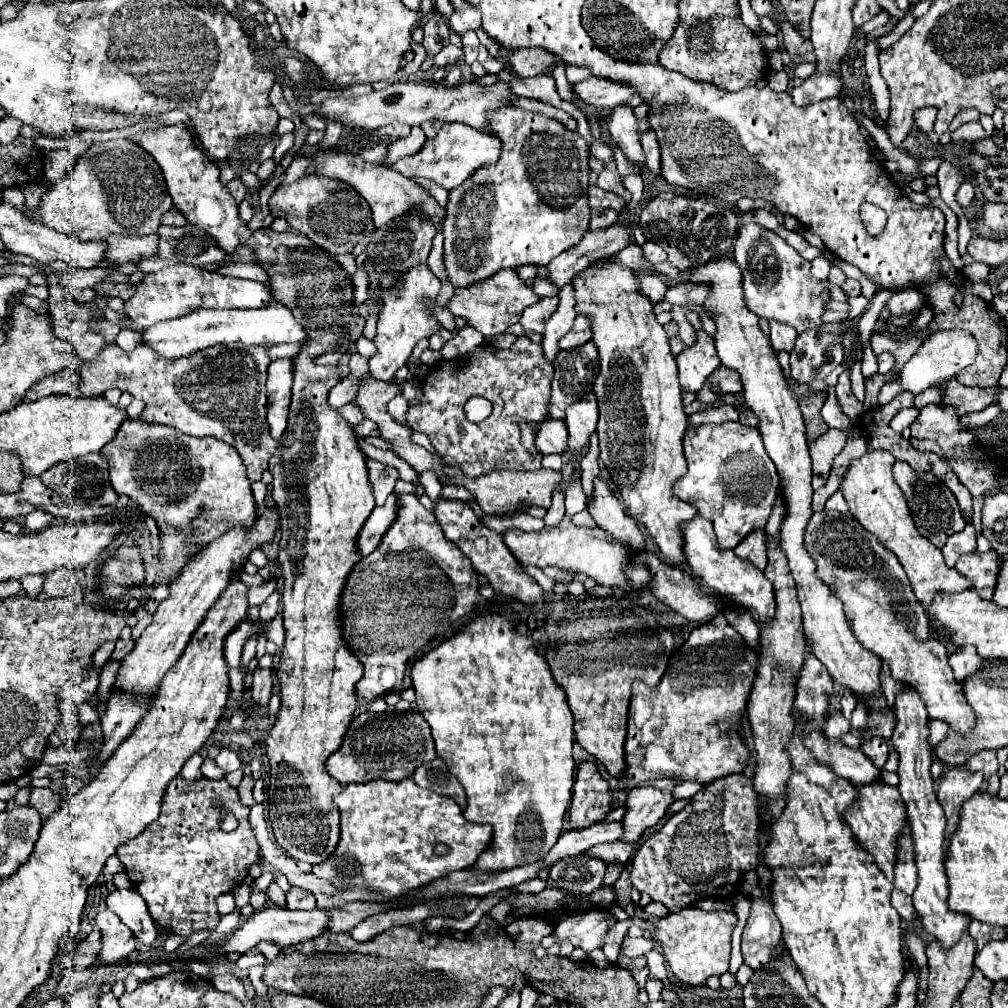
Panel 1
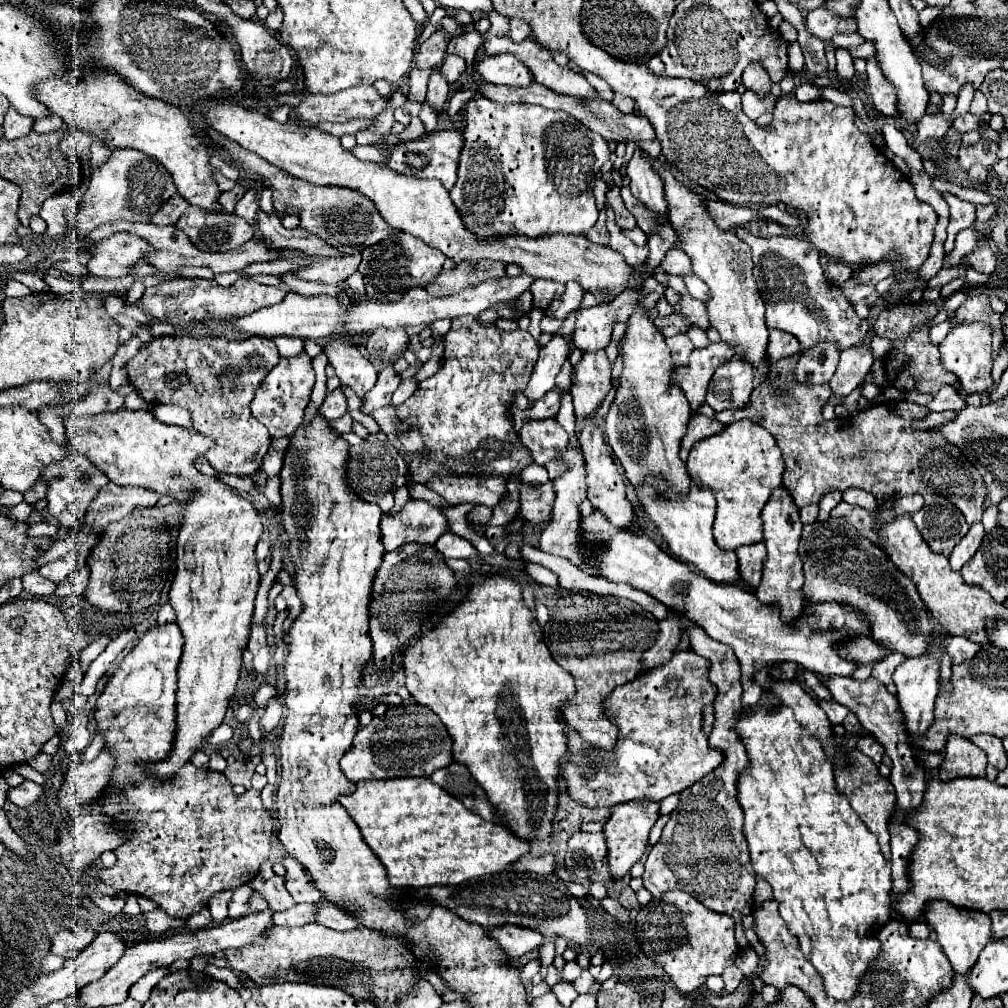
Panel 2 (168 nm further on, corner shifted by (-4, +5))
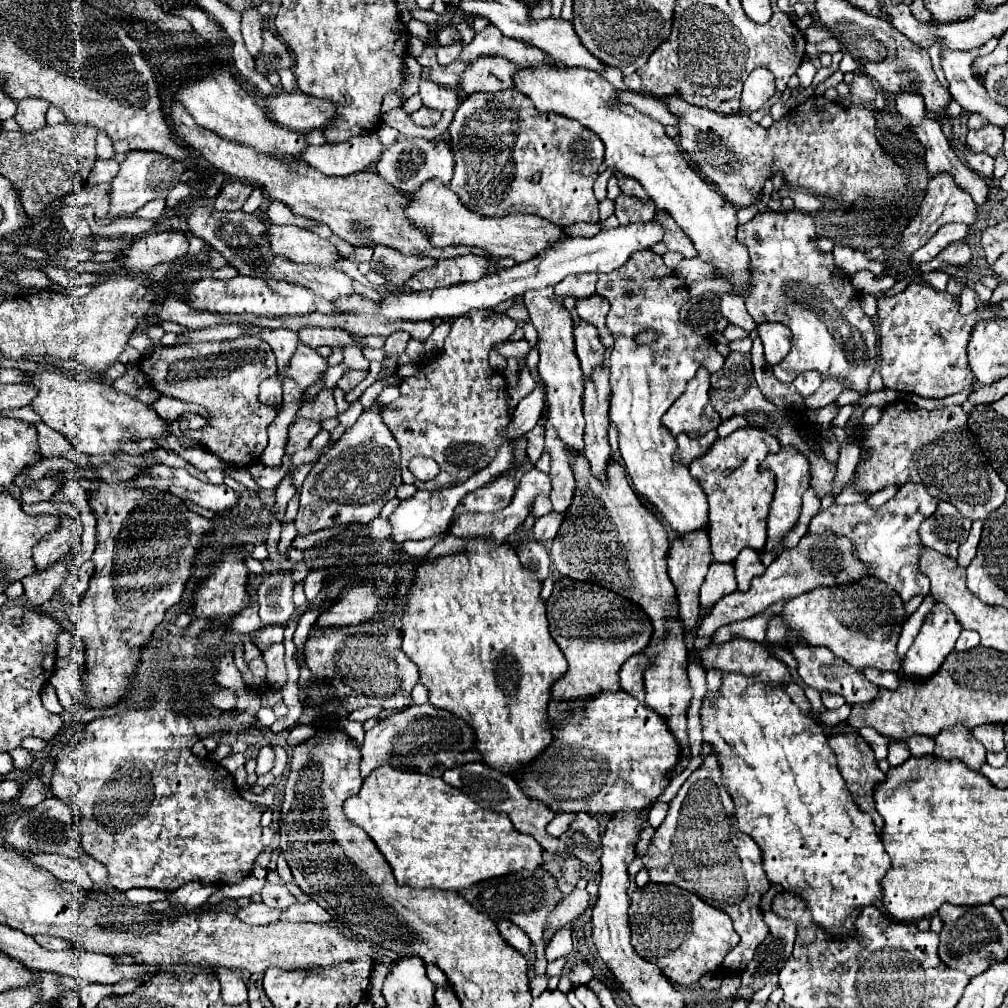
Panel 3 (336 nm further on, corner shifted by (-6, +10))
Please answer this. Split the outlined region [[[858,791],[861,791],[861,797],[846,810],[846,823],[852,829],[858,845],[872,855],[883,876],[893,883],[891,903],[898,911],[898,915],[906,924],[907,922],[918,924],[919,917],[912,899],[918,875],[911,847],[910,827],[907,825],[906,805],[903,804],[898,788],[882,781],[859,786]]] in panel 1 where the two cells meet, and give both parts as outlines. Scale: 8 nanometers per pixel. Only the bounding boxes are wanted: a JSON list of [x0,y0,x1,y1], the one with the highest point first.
[[846,781,907,883],[891,826,919,924]]

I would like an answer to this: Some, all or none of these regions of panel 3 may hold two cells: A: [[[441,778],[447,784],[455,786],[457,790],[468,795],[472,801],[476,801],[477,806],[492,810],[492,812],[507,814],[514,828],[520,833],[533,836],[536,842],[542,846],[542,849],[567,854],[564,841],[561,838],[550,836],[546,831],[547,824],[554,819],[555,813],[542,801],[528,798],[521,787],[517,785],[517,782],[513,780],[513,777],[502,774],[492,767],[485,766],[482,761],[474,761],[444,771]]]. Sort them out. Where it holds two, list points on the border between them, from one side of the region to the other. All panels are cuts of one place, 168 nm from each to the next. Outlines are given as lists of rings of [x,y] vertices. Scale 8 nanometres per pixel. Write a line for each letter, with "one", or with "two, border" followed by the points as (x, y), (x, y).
A: one

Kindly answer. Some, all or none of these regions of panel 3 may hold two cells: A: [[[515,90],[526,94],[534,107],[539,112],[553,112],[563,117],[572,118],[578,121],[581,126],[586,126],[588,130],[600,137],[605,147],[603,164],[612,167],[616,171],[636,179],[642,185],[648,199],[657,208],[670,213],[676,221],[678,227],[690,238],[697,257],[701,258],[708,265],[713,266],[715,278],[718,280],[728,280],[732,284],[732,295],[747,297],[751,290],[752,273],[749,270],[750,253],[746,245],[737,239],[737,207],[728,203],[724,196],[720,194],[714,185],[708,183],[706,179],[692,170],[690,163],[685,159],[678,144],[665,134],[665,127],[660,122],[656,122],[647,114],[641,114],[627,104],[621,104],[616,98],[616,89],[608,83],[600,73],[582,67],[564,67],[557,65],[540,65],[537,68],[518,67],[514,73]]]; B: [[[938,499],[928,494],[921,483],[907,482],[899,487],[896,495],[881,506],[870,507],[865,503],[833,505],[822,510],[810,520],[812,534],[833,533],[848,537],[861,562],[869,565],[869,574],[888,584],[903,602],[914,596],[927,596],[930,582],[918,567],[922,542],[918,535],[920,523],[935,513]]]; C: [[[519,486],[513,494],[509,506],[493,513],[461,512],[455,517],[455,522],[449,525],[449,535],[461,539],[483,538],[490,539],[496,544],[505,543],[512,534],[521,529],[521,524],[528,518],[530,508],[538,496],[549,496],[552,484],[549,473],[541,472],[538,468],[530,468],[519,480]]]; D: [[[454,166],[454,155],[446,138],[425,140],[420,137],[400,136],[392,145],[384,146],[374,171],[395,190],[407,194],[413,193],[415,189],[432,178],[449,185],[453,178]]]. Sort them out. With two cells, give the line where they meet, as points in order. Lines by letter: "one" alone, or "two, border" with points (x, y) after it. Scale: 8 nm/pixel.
A: one
B: one
C: one
D: one

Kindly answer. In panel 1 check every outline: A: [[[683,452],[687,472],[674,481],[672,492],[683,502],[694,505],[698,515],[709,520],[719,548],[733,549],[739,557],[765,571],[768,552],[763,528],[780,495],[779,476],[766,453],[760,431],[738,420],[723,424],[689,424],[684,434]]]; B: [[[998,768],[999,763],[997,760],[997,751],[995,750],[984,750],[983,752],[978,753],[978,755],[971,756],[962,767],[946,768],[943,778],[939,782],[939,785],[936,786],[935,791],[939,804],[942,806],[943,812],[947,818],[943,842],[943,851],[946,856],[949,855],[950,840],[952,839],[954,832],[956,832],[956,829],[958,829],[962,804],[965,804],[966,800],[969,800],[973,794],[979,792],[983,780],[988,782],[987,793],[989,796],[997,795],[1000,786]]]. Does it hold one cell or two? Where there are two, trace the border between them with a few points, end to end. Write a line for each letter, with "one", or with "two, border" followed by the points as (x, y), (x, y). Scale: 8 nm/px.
A: two, border (762, 528), (757, 527), (750, 531), (733, 549)
B: two, border (965, 765), (970, 771), (979, 772), (983, 779)

